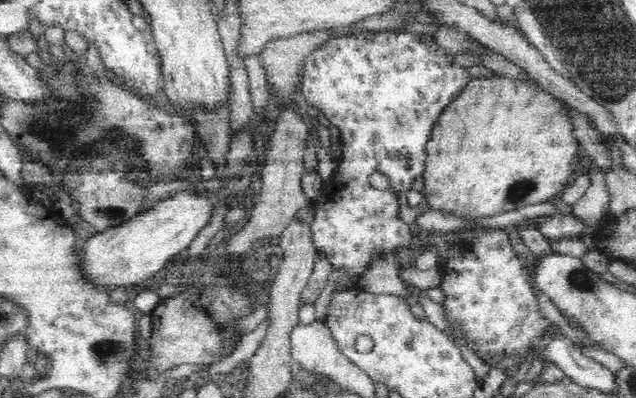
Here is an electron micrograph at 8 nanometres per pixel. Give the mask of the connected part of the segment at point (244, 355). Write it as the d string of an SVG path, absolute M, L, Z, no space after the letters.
M266 317L254 331L245 333L241 337L237 348L227 358L224 358L221 362L213 365L209 370L206 370L205 373L229 373L241 361L249 360L261 346L261 341L265 338L270 322L269 317Z

